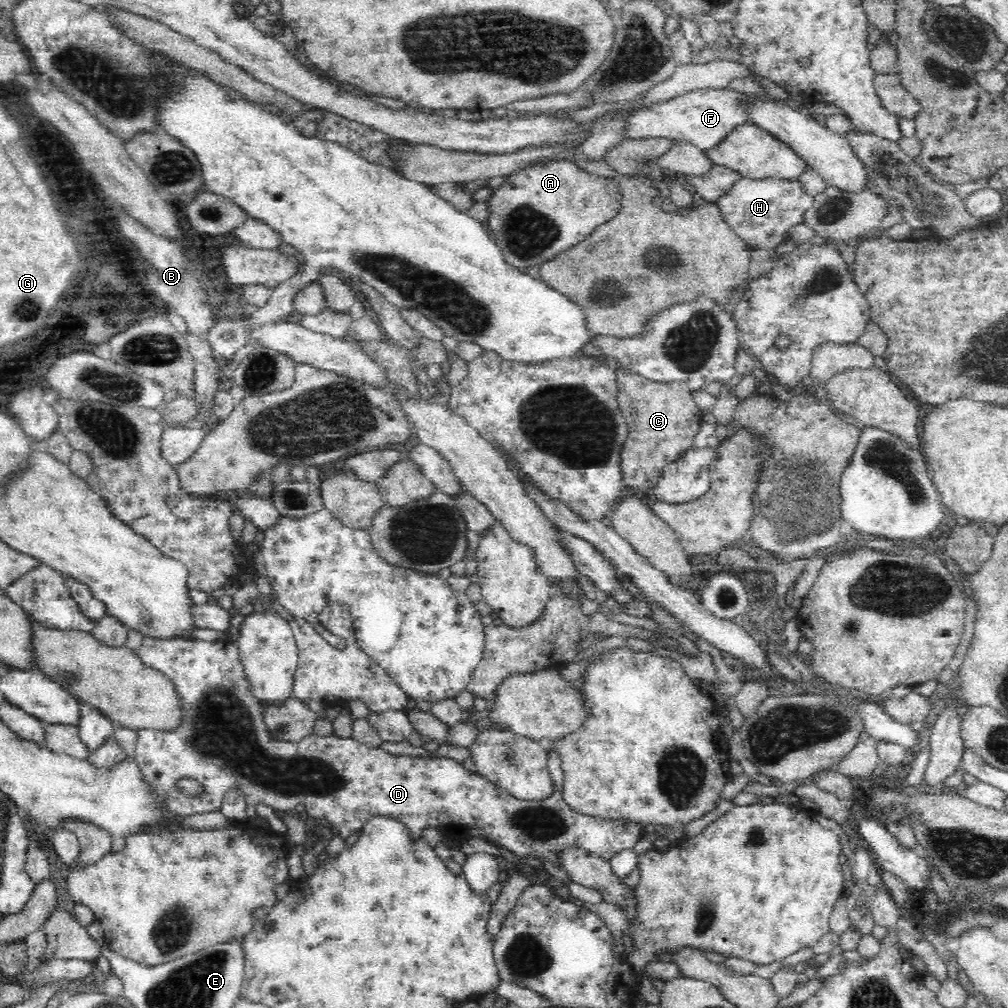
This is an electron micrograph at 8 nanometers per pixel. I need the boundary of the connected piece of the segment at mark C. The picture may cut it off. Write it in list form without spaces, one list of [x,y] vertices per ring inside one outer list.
[[[618,368],[618,402],[627,422],[627,434],[619,452],[619,467],[626,496],[646,496],[655,487],[664,468],[693,444],[702,426],[704,412],[692,397],[688,381],[657,381],[634,369]]]

